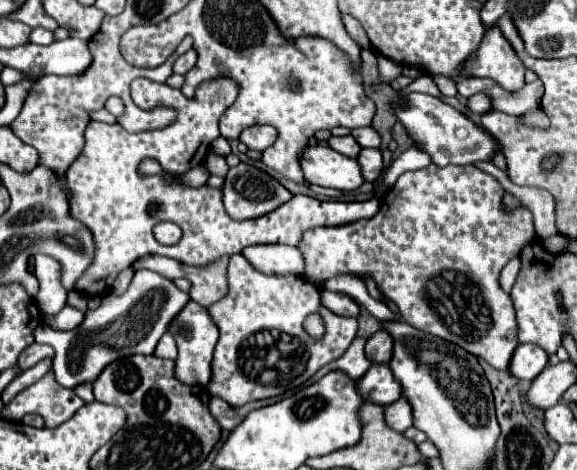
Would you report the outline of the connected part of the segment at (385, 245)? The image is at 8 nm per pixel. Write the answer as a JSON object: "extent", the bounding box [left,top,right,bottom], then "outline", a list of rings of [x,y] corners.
{"extent":[298,164,536,370],"outline":[[[430,164],[414,172],[404,172],[394,188],[382,196],[378,216],[360,220],[358,224],[346,224],[346,228],[314,228],[306,232],[306,240],[298,246],[306,260],[306,276],[316,278],[318,282],[326,282],[338,274],[356,274],[362,278],[372,276],[378,288],[398,306],[402,318],[410,326],[442,336],[444,340],[462,346],[466,352],[484,358],[498,370],[510,370],[510,360],[518,346],[518,322],[512,300],[500,288],[498,278],[506,262],[518,256],[522,240],[530,240],[536,232],[528,208],[518,208],[514,216],[506,216],[506,212],[502,212],[502,196],[502,184],[476,166],[436,168],[436,164]]]}

